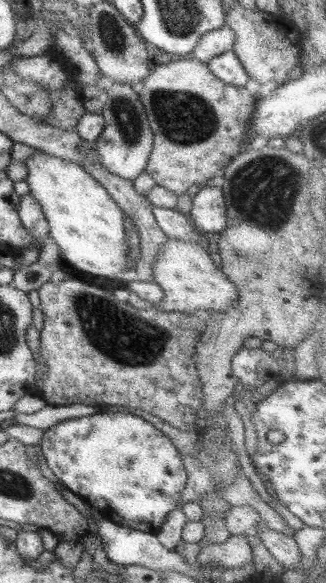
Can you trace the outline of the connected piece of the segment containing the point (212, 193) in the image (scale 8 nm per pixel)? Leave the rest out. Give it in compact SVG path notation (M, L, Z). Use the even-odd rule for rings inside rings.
M201 186L192 203L188 215L196 228L213 237L226 228L226 202L222 188Z

